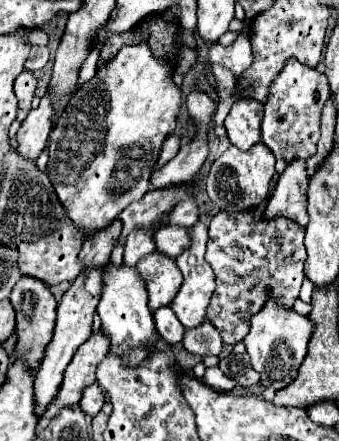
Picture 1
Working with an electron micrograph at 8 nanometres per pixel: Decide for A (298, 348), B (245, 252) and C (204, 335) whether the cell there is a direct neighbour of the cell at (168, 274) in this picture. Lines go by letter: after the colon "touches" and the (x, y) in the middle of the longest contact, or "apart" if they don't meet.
A: apart
B: apart
C: apart

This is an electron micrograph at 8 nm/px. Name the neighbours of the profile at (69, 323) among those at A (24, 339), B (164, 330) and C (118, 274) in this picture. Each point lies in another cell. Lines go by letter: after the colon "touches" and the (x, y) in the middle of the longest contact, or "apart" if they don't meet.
A: touches (50, 340)
B: apart
C: touches (101, 290)

